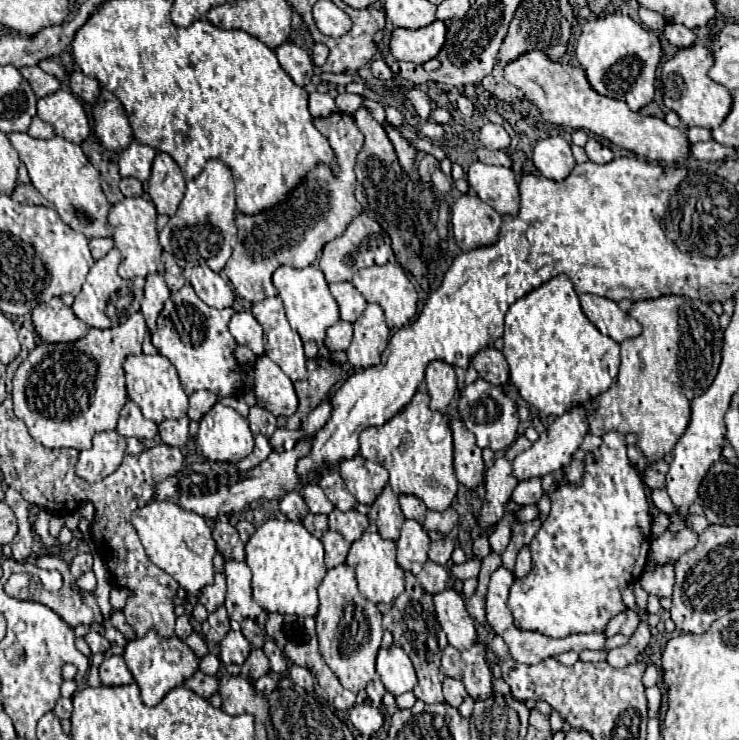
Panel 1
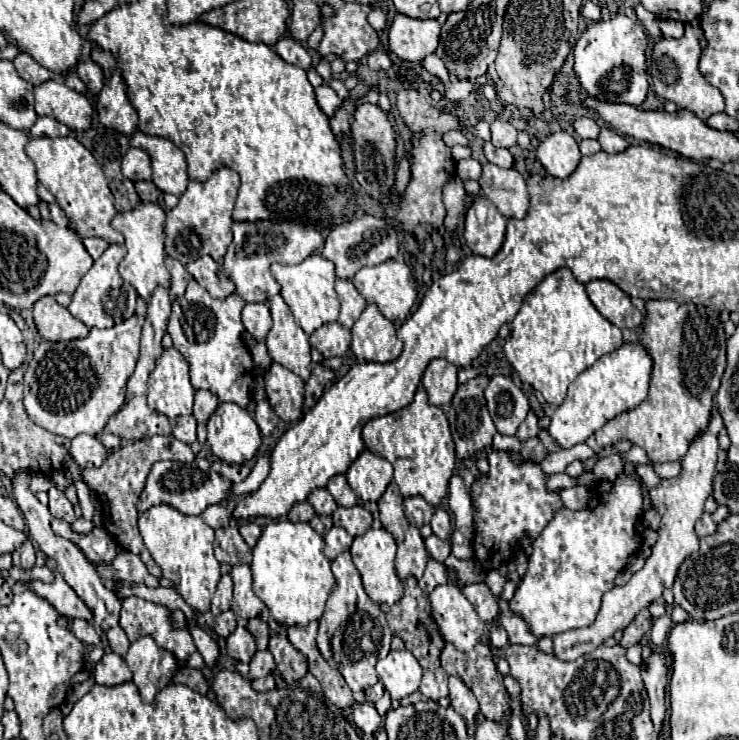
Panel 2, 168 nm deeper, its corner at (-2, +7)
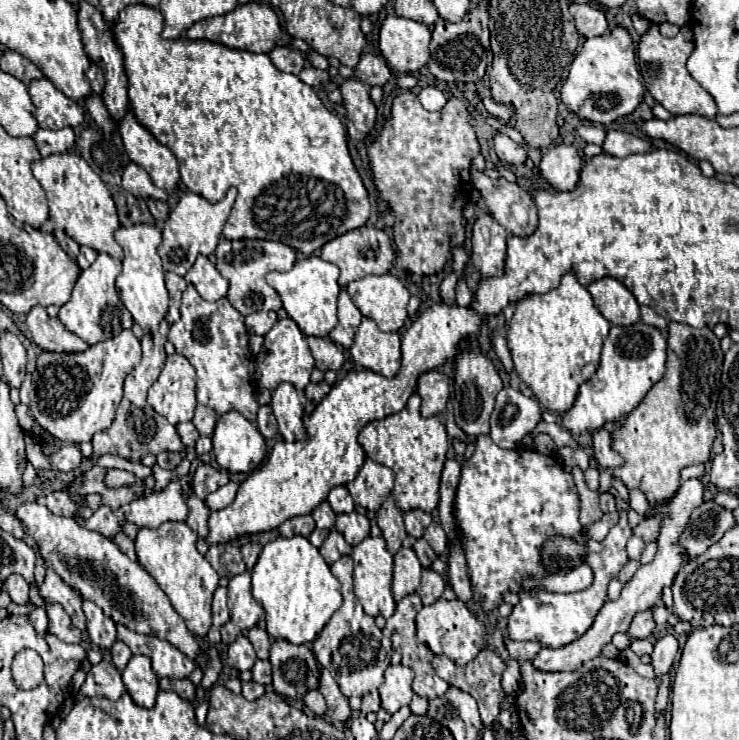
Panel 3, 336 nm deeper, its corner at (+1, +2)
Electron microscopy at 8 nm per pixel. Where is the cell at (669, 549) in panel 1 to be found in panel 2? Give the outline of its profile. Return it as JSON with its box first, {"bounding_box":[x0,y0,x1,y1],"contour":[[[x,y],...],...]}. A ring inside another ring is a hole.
{"bounding_box":[696,512,716,538],"contour":[[[704,512],[702,518],[696,522],[696,534],[702,538],[702,536],[708,536],[708,534],[714,534],[714,530],[716,530],[716,524],[712,522],[710,514]]]}

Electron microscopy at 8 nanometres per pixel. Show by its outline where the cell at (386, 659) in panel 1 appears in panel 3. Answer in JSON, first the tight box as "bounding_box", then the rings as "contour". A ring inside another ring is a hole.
{"bounding_box":[379,665,413,715],"contour":[[[389,665],[385,671],[385,683],[379,687],[381,707],[393,715],[403,705],[409,705],[413,697],[411,683],[413,683],[413,671],[409,667]]]}

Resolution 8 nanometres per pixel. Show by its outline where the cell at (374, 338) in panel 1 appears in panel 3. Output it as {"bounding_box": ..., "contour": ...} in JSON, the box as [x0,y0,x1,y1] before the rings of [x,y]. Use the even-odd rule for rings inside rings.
{"bounding_box":[349,317,401,379],"contour":[[[363,317],[355,335],[355,343],[349,351],[357,365],[393,379],[401,367],[399,347],[401,341],[397,333],[383,333],[373,319]]]}

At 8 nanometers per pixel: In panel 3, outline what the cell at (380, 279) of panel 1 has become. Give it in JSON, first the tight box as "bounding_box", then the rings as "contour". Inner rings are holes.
{"bounding_box":[347,275,411,331],"contour":[[[365,275],[363,279],[349,283],[347,293],[363,317],[373,319],[381,331],[401,331],[407,323],[407,303],[411,295],[395,275]]]}

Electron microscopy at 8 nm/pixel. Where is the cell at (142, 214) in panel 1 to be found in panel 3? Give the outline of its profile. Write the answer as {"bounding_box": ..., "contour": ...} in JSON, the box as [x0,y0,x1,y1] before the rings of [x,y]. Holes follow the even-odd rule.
{"bounding_box":[115,225,169,333],"contour":[[[133,225],[133,227],[119,227],[115,233],[115,241],[121,245],[123,257],[123,271],[117,277],[117,293],[127,311],[131,313],[133,321],[141,325],[143,333],[153,333],[161,319],[167,315],[169,295],[163,281],[163,267],[157,255],[157,247],[161,245],[161,229],[155,225]]]}

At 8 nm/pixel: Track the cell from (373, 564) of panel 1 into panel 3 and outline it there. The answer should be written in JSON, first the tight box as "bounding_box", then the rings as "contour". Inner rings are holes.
{"bounding_box":[351,537,395,619],"contour":[[[367,537],[363,539],[357,547],[353,547],[351,553],[353,561],[355,561],[355,595],[359,599],[359,603],[363,605],[365,613],[371,617],[383,615],[385,619],[393,615],[395,611],[395,601],[391,595],[391,575],[393,575],[393,555],[387,551],[385,547],[385,539],[383,537]]]}

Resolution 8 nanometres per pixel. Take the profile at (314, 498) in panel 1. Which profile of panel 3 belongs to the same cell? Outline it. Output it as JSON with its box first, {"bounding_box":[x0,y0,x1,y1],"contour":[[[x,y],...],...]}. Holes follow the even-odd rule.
{"bounding_box":[311,501,335,529],"contour":[[[323,501],[311,515],[313,515],[313,519],[315,519],[315,523],[317,523],[319,529],[333,529],[333,525],[335,525],[335,513],[329,507],[327,501]]]}

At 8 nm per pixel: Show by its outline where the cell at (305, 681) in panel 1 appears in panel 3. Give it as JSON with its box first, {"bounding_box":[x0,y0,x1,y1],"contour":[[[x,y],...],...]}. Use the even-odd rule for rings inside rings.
{"bounding_box":[303,691,327,717],"contour":[[[309,691],[303,701],[305,701],[305,707],[319,717],[323,717],[327,713],[327,703],[319,691]]]}

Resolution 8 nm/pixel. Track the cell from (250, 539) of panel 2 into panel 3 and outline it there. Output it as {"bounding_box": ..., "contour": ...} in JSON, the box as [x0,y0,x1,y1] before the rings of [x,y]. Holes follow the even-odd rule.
{"bounding_box":[241,543,261,571],"contour":[[[247,543],[241,547],[241,555],[243,555],[243,561],[247,565],[247,571],[251,571],[255,567],[259,553],[261,553],[261,545],[257,545],[257,543]]]}

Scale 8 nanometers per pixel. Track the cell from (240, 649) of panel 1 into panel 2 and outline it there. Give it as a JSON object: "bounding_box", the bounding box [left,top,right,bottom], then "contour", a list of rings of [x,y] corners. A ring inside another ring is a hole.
{"bounding_box":[226,624,256,662],"contour":[[[242,624],[226,638],[226,648],[228,656],[240,662],[250,662],[250,658],[256,654],[256,642]]]}

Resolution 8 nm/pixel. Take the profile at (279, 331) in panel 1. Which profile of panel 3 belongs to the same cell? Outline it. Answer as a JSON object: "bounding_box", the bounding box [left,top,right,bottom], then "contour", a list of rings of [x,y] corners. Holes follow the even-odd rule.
{"bounding_box":[255,315,315,391],"contour":[[[281,315],[279,321],[273,325],[273,329],[265,335],[263,349],[259,351],[259,355],[255,359],[257,383],[269,391],[273,391],[279,383],[285,383],[285,381],[295,385],[295,389],[305,389],[313,367],[315,367],[315,363],[313,363],[313,355],[307,345],[307,337],[299,331],[299,327],[293,319],[289,319],[287,315]]]}

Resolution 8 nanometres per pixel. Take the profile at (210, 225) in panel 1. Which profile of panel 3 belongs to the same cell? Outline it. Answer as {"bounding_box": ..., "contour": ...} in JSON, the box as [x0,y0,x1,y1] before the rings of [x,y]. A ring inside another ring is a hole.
{"bounding_box":[159,187,237,275],"contour":[[[231,187],[227,191],[225,199],[219,203],[209,203],[207,199],[203,199],[201,195],[191,193],[191,191],[187,191],[179,199],[177,207],[171,211],[169,219],[163,223],[163,243],[159,247],[159,257],[163,261],[165,271],[171,271],[175,275],[185,275],[191,269],[191,265],[195,263],[197,255],[215,253],[215,247],[221,239],[221,229],[231,213],[235,195],[237,195],[237,191]]]}

